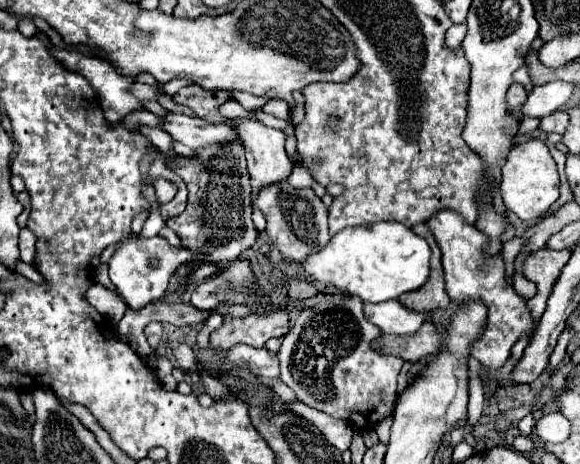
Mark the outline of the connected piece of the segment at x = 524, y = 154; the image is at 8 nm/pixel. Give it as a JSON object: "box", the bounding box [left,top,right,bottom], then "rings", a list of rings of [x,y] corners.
{"box":[500,139,560,221],"rings":[[[532,139],[512,147],[506,165],[502,167],[502,183],[500,183],[500,193],[508,211],[512,211],[522,221],[542,219],[558,199],[558,185],[560,179],[556,163],[544,141]]]}

